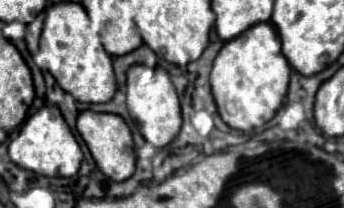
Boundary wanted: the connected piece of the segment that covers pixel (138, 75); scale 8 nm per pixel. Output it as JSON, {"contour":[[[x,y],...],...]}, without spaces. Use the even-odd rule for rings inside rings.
{"contour":[[[132,65],[128,69],[126,97],[128,97],[128,113],[136,121],[140,133],[148,143],[152,143],[154,147],[166,147],[178,135],[182,125],[180,101],[170,81],[170,75],[162,67],[150,69],[146,65]]]}

